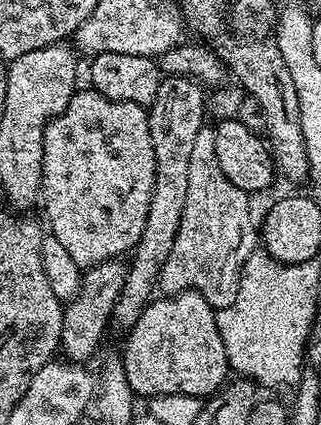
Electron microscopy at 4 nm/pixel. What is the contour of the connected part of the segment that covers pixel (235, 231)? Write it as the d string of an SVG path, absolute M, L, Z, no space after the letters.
M204 124L197 132L189 160L189 188L185 195L185 212L181 212L181 228L177 228L177 240L173 240L173 252L165 260L165 268L159 277L158 289L164 295L180 294L186 290L196 290L215 310L224 310L233 300L237 300L239 274L245 260L257 250L257 218L251 215L252 199L221 172L217 160L217 136L214 125Z

